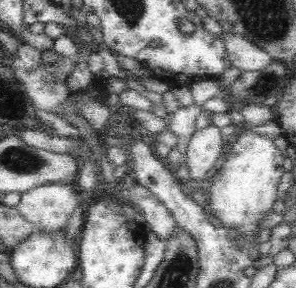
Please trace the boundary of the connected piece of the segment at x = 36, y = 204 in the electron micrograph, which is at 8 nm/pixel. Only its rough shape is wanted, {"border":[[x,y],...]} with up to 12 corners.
{"border":[[62,182],[23,193],[17,205],[33,232],[64,231],[79,205]]}

